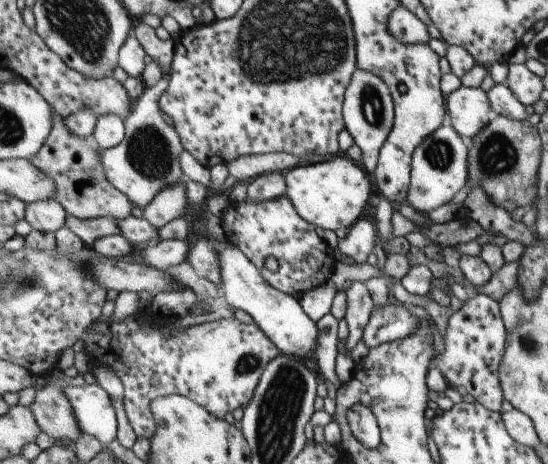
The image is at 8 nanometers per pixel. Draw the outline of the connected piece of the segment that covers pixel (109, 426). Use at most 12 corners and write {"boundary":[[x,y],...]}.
{"boundary":[[99,383],[62,389],[83,435],[108,445],[118,435],[110,393]]}

